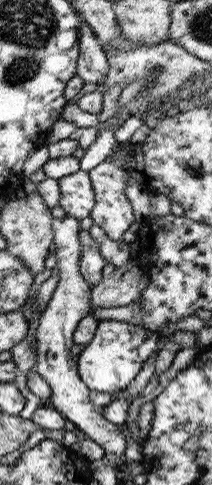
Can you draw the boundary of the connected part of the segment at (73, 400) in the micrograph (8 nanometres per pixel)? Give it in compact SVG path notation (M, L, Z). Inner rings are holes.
M71 216L52 218L51 235L55 244L58 282L49 301L41 312L36 329L36 365L33 369L49 385L50 396L46 404L81 430L86 437L92 439L104 453L113 453L122 458L125 451L125 437L117 424L105 420L101 409L94 406L88 399L88 388L80 381L76 370L76 361L69 355L71 334L81 316L87 316L90 311L90 287L84 277L78 272L77 260L82 246L78 241L79 222Z

